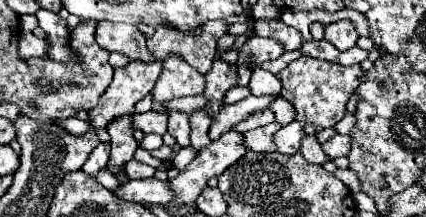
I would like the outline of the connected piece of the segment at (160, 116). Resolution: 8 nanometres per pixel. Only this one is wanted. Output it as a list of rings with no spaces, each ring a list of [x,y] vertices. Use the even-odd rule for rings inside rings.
[[[144,112],[144,114],[134,114],[132,116],[132,128],[142,130],[144,134],[166,134],[166,124],[168,124],[168,114],[166,112]]]

